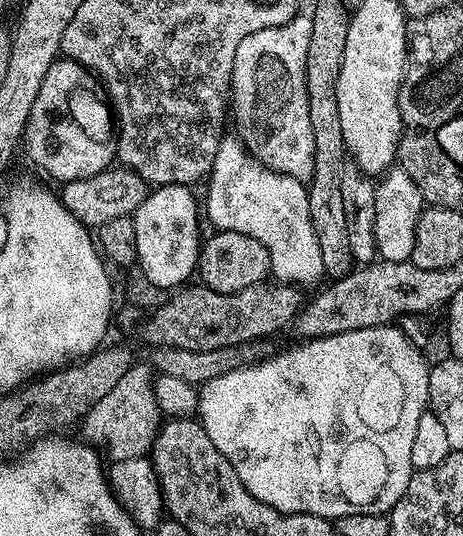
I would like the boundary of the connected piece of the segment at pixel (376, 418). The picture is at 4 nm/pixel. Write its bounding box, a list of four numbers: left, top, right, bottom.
[196,325,429,520]

